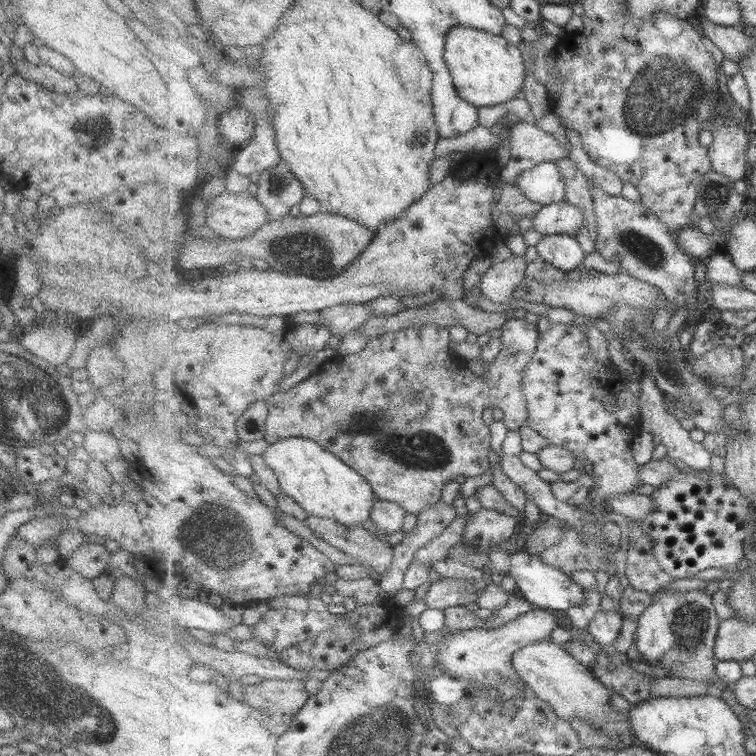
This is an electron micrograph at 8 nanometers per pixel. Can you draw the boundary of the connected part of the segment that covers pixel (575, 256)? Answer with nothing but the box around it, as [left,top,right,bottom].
[535,235,586,272]

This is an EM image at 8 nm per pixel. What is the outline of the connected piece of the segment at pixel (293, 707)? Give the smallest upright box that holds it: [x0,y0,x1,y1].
[245,679,310,737]

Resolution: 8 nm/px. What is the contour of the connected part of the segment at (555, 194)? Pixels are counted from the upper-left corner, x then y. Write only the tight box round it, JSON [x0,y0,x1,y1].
[515,161,566,205]

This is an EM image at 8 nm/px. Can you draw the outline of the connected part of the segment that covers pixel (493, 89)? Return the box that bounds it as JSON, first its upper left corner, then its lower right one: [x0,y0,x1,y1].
[444,26,527,108]

